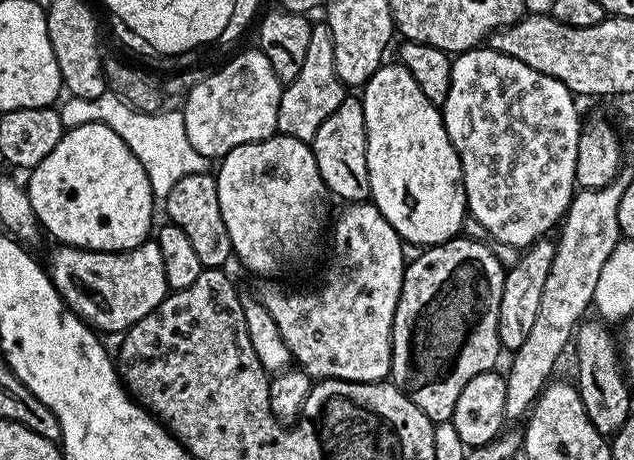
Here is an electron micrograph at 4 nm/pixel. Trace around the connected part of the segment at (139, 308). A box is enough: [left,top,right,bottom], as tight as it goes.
[47,239,167,334]

